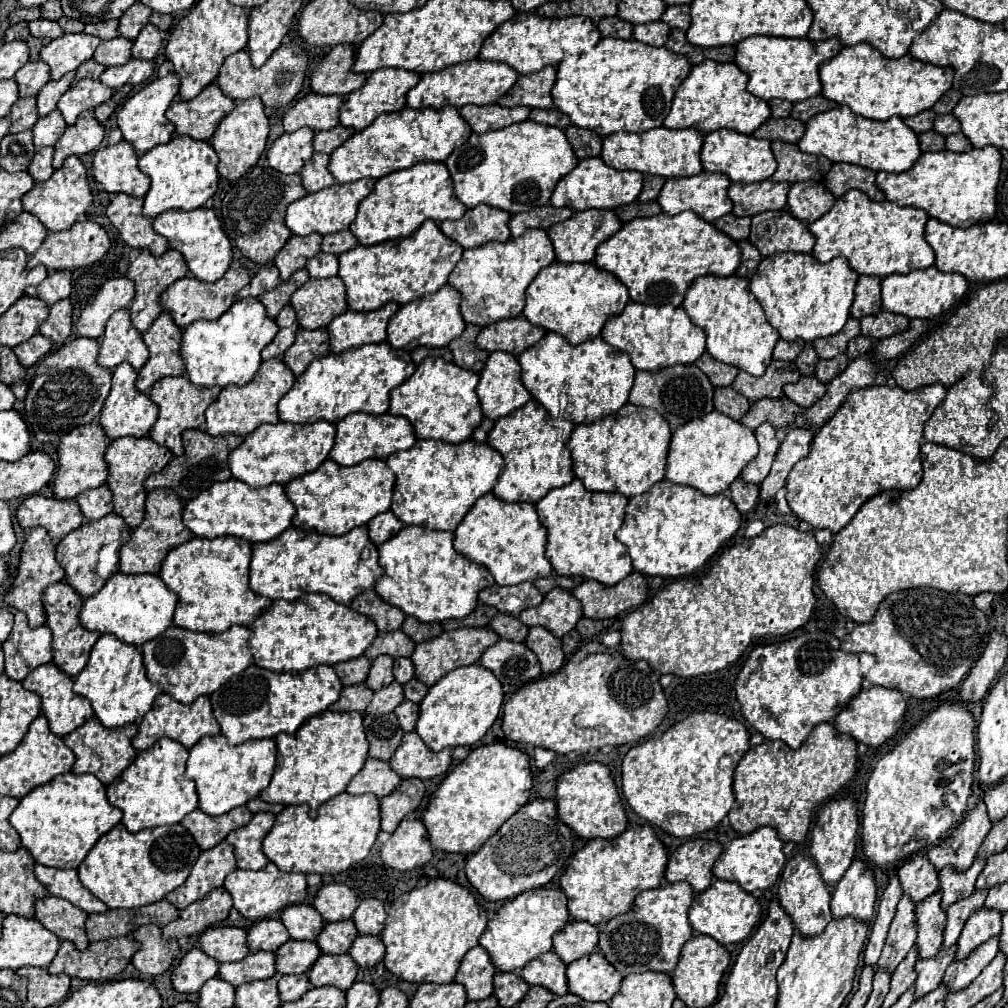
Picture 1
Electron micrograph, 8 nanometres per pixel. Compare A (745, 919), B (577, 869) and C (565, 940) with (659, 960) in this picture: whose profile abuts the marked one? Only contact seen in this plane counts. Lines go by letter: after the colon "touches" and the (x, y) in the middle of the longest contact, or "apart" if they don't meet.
A: touches (688, 917)
B: touches (633, 903)
C: touches (598, 937)

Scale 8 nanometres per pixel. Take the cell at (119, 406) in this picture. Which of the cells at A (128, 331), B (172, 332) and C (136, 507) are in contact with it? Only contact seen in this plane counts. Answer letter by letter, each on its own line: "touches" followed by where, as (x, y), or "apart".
A: touches (126, 362)
B: touches (138, 387)
C: touches (129, 435)

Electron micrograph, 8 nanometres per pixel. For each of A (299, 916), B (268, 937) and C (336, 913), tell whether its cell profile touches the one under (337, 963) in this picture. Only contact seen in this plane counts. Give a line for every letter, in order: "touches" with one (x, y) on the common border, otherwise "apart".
A: apart
B: apart
C: apart

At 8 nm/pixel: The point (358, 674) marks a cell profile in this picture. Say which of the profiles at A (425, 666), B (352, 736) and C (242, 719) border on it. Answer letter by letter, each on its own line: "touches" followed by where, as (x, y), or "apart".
A: apart
B: apart
C: touches (338, 677)

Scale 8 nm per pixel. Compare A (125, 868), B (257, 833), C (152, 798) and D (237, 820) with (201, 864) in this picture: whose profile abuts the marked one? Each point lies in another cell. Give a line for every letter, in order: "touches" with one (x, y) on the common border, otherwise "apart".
A: touches (187, 878)
B: touches (233, 853)
C: apart
D: touches (213, 846)

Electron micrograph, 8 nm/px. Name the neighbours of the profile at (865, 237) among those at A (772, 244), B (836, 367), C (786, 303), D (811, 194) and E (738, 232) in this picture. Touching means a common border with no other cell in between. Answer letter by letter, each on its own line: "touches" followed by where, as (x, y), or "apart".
A: touches (813, 235)
B: apart
C: touches (836, 257)
D: touches (824, 213)
E: apart

